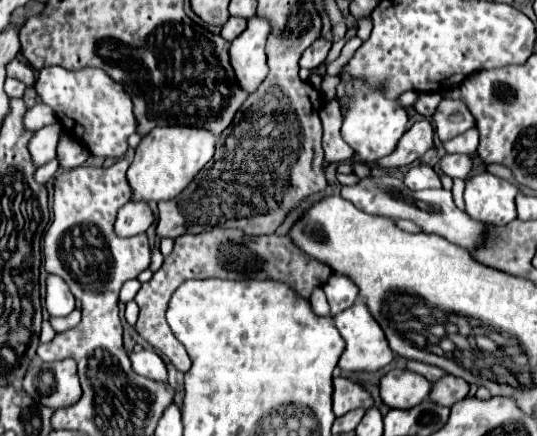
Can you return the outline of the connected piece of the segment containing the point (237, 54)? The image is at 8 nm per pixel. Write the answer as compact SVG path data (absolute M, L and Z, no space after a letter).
M251 16L247 30L235 38L231 44L231 62L237 74L237 82L245 86L245 90L253 92L265 80L269 68L265 58L265 42L271 34L269 20L261 16Z

